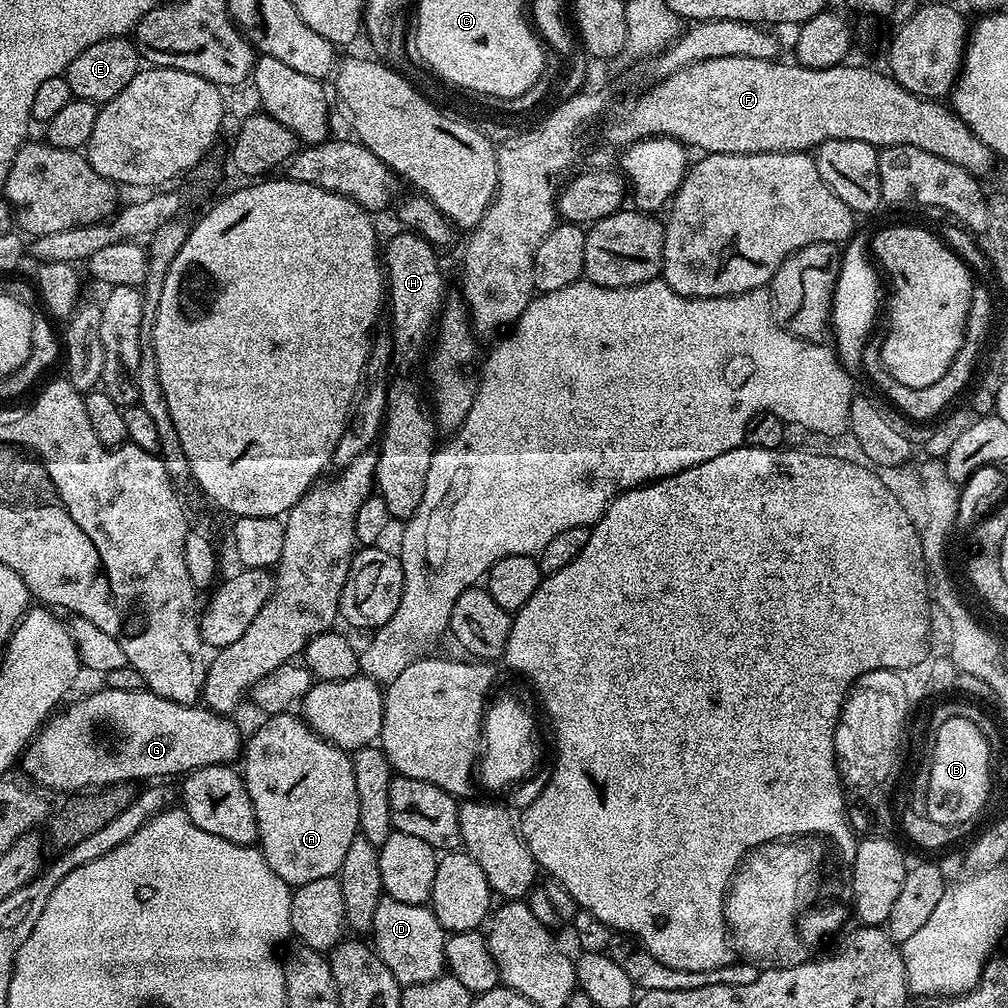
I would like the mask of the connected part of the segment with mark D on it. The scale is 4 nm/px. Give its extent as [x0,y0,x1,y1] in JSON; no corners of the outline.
[370,895,446,986]

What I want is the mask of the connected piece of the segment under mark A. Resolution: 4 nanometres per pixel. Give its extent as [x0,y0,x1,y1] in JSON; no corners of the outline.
[242,711,360,886]

